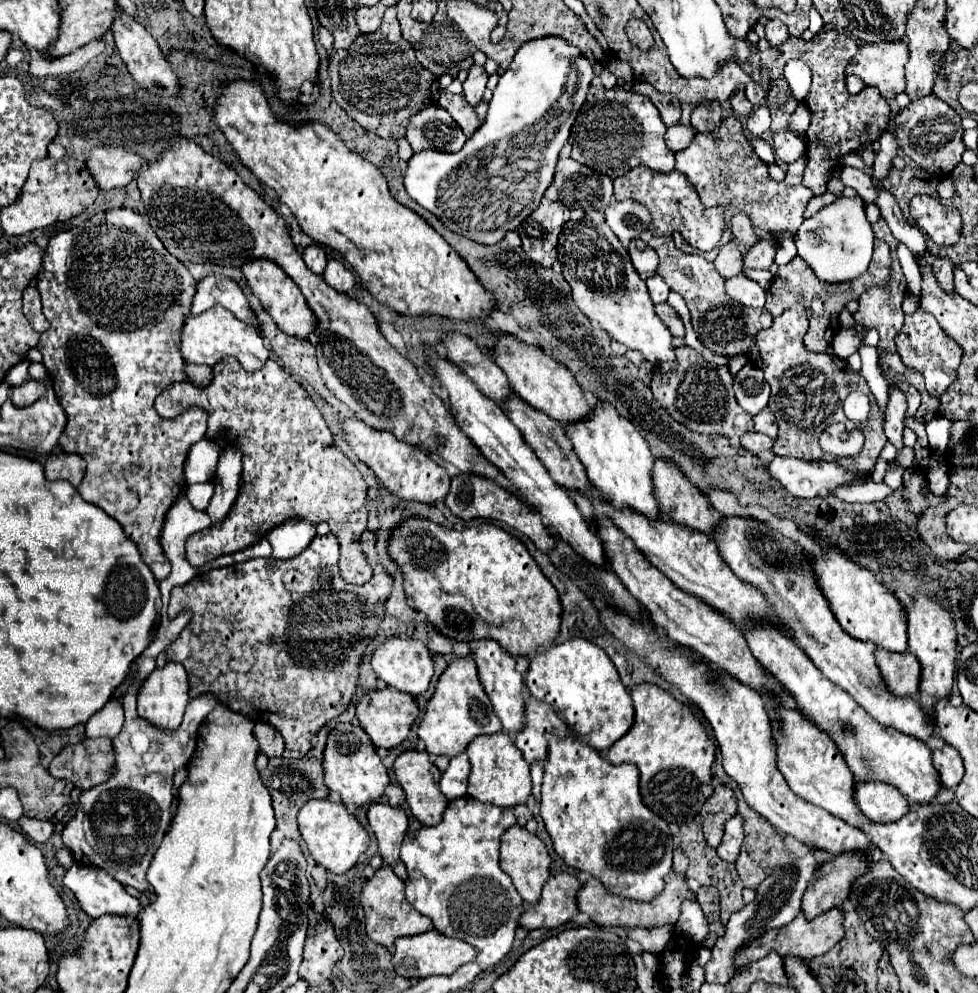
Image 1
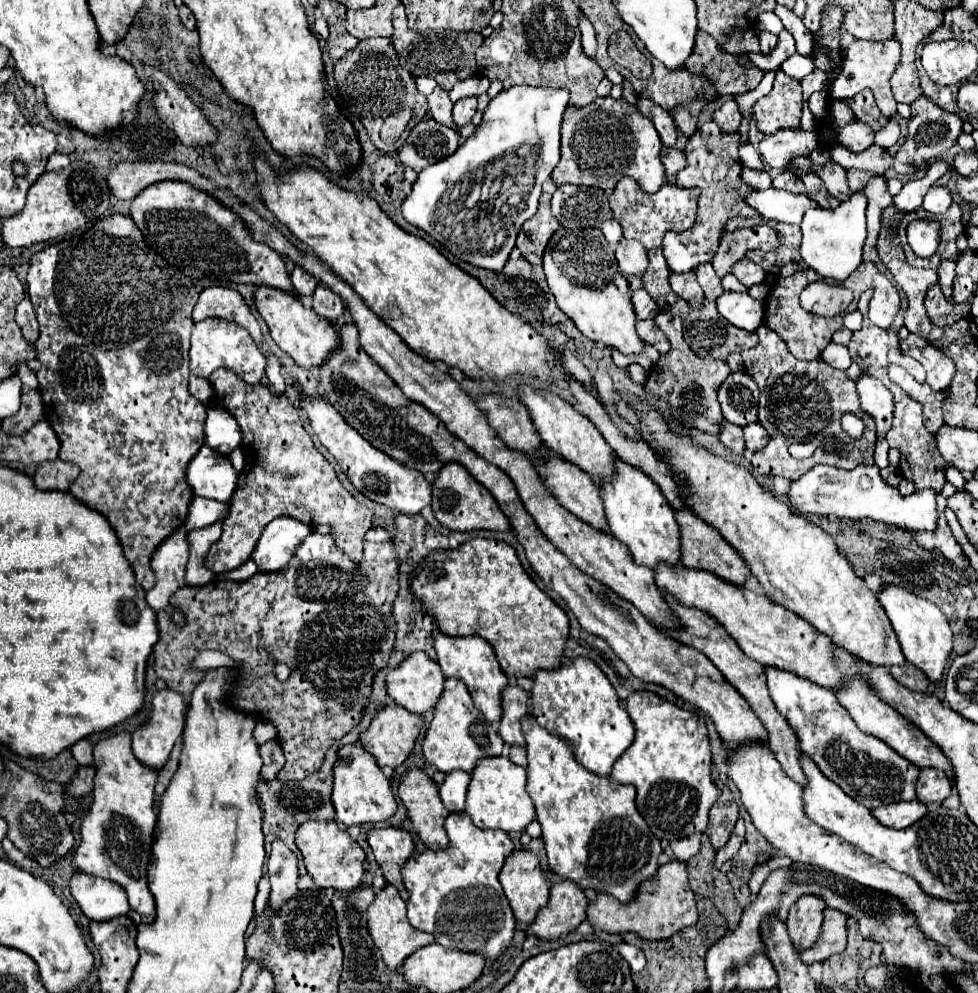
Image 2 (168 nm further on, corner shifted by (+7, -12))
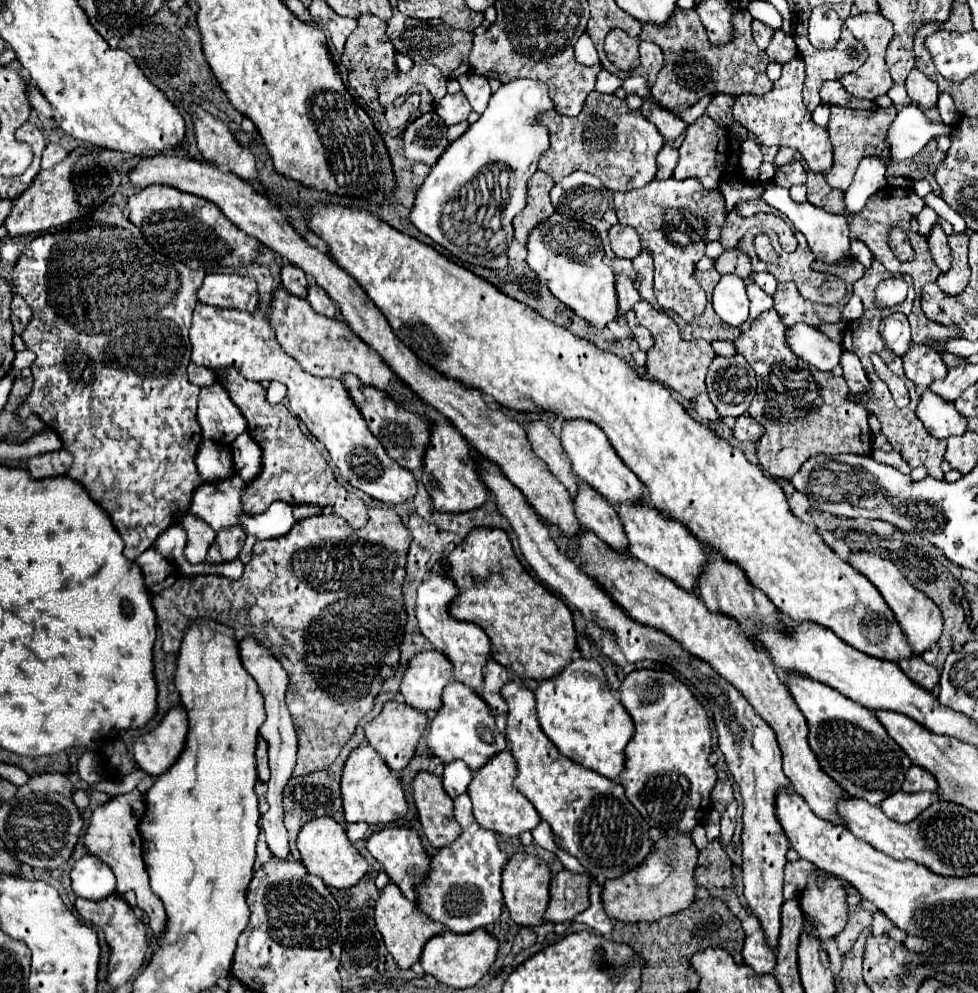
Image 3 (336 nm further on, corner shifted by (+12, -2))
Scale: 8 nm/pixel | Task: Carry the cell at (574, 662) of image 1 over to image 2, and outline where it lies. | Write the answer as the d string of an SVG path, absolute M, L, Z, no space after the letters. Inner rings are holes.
M575 657L569 665L561 665L559 669L539 669L535 673L531 695L533 695L531 713L537 719L537 723L541 727L545 727L549 733L569 741L575 751L577 761L597 775L609 775L617 757L635 739L635 729L629 719L629 713L625 711L625 707L619 705L619 697L617 697L613 685L605 677L605 673L587 657Z

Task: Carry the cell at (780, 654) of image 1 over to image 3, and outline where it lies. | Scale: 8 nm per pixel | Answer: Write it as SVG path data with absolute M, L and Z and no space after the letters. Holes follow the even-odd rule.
M788 675L786 687L808 721L810 749L818 757L822 769L842 789L872 805L880 805L888 795L900 791L912 761L900 745L894 743L872 709L862 707L860 703L840 695L836 689L810 677Z

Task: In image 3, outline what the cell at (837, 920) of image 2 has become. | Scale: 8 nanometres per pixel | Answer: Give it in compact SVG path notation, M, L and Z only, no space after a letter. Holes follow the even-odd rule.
M820 875L820 879L808 879L808 887L800 897L802 909L812 915L814 933L820 941L836 937L848 921L846 885L834 875Z

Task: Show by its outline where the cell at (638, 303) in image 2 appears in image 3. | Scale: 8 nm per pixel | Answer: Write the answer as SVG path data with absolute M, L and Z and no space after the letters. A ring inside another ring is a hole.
M616 275L616 295L618 295L618 311L620 313L630 311L640 301L640 295L634 289L632 279L626 275Z

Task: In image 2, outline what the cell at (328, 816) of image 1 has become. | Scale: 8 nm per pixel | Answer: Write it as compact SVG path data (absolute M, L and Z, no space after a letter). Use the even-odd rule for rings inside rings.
M305 821L305 825L297 829L295 845L299 847L305 867L317 887L333 887L339 891L349 891L361 883L365 873L363 867L365 851L357 845L357 841L349 837L345 827L339 825L337 821Z

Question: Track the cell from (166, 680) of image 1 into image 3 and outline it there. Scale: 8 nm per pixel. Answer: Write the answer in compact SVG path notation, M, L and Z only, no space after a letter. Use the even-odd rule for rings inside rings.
M184 707L170 709L162 723L134 743L134 761L144 773L158 777L172 767L186 745L188 719Z

